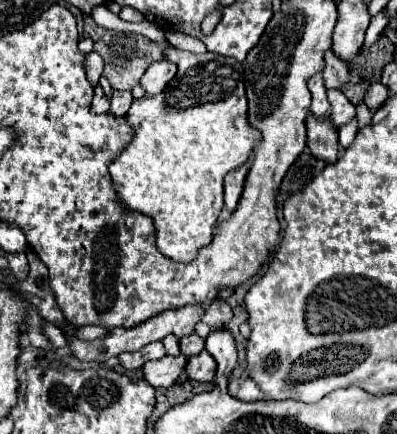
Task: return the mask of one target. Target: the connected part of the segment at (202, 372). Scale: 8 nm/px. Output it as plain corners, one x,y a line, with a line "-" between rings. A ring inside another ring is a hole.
202,350
198,356
190,356
188,364
186,364
186,374
192,380
200,380
200,382
210,382
216,376
216,362
214,358

